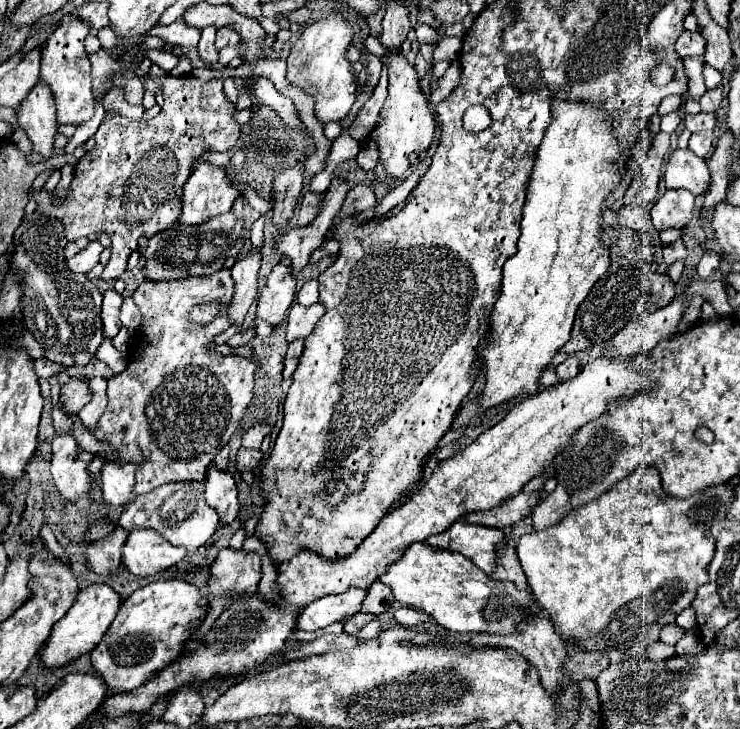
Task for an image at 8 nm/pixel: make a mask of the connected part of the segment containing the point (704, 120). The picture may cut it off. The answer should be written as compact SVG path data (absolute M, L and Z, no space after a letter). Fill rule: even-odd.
M698 113L698 115L686 115L684 117L684 125L686 129L690 129L692 133L696 131L708 131L716 127L716 115L714 113Z

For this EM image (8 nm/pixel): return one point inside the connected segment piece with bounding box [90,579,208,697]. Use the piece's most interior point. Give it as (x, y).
(153, 623)

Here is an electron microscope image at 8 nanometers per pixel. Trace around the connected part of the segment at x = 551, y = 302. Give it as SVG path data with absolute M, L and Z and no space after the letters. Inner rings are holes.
M560 97L552 99L552 113L554 121L544 133L528 183L528 195L524 203L526 215L520 223L522 235L518 239L518 251L504 263L501 294L490 315L488 345L480 353L486 365L486 393L482 395L482 409L490 409L518 395L532 395L538 391L538 379L542 371L550 365L554 353L570 337L574 315L580 303L610 265L610 247L606 247L600 237L606 231L602 223L602 211L606 209L604 201L608 195L620 187L628 173L628 167L622 169L620 165L624 147L612 131L614 119L610 111L600 107L600 103L566 101Z

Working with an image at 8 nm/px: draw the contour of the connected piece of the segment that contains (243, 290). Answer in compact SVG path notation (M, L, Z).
M246 249L238 255L234 267L232 267L232 279L236 283L236 293L232 299L232 309L228 311L228 317L232 323L242 323L246 317L246 311L254 303L258 295L258 269L260 269L260 253L258 249Z

